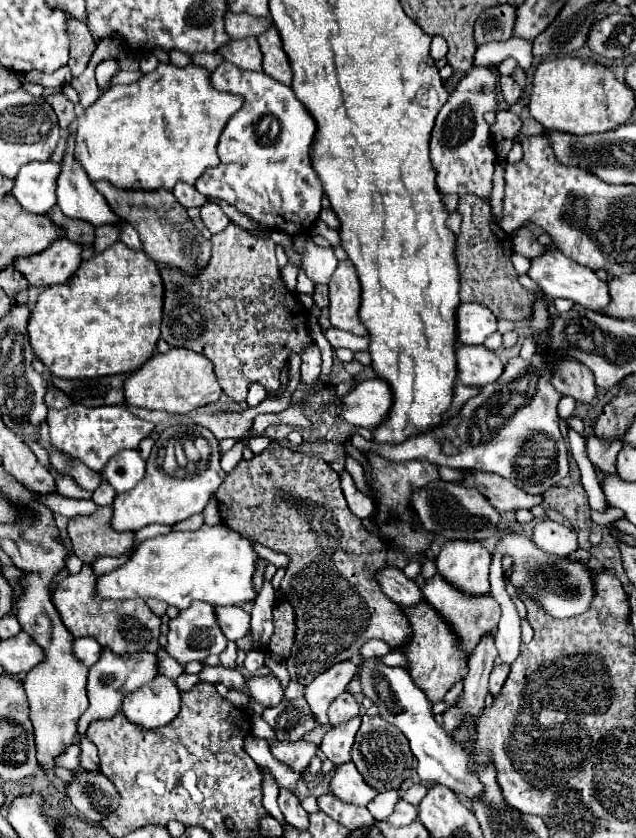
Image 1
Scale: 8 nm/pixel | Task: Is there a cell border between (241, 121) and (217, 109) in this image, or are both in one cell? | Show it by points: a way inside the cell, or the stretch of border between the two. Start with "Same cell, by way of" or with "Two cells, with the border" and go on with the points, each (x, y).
Two cells, with the border (219, 141), (220, 134), (223, 133), (223, 129), (230, 116), (243, 106), (243, 98), (240, 98), (240, 95), (212, 90), (210, 83)

